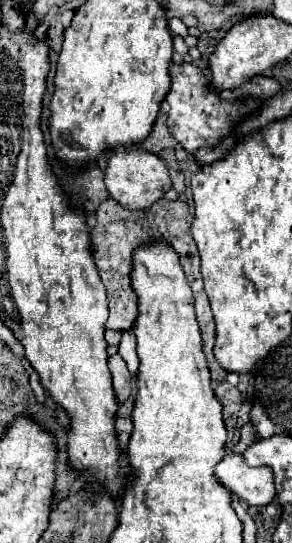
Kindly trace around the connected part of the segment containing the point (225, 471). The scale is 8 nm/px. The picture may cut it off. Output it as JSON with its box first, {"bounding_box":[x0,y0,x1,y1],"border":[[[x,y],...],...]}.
{"bounding_box":[214,455,274,507],"border":[[[226,455],[214,471],[216,479],[242,501],[252,507],[268,505],[274,491],[274,477],[270,467],[248,467],[240,455]]]}

